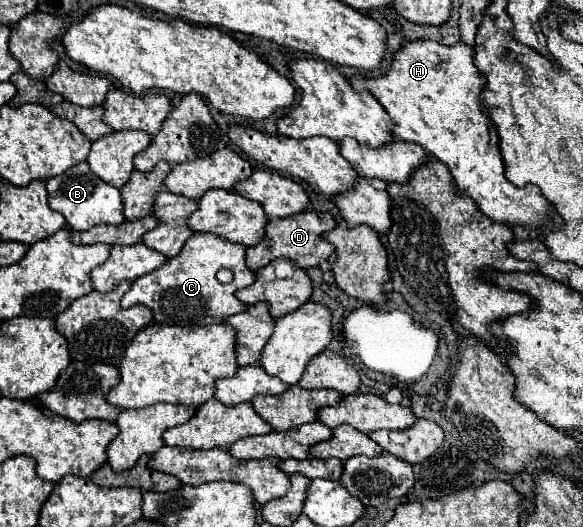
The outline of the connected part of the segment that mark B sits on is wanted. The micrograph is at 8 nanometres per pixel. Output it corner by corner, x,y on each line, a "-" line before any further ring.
81,162
69,170
65,170
61,176
53,176
47,182
49,192
49,206
57,212
61,212
73,230
89,230
95,224
121,224
125,222
123,210
121,210
121,192
101,178
97,178
87,162

